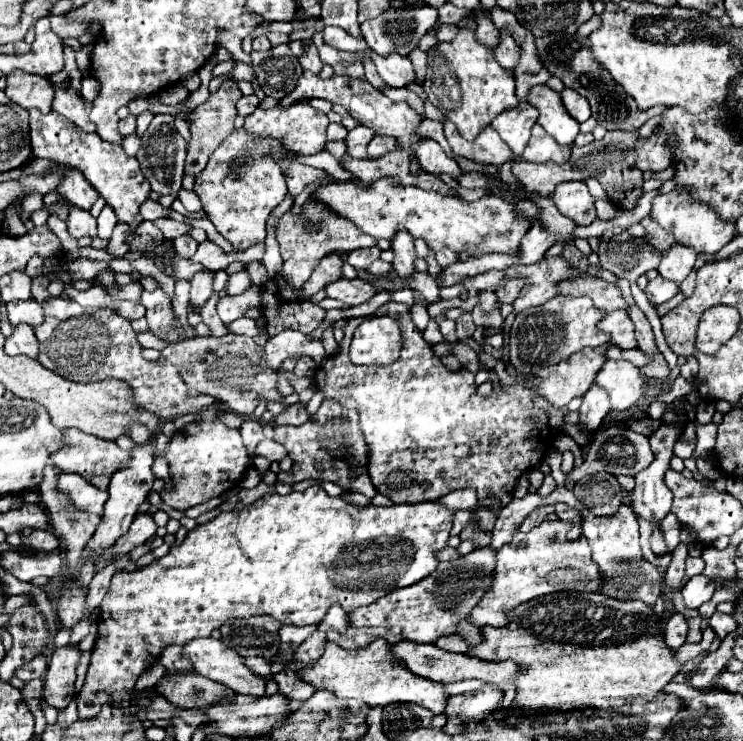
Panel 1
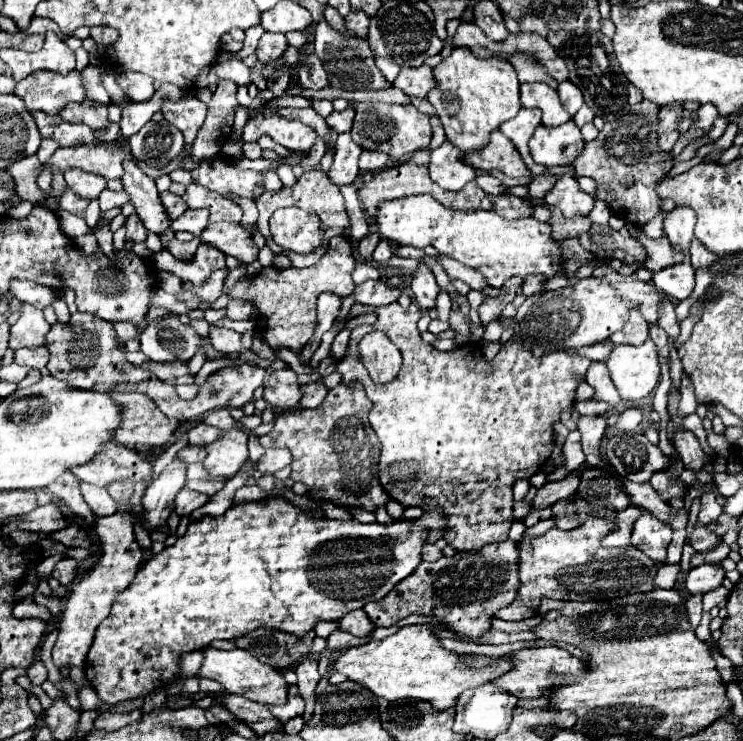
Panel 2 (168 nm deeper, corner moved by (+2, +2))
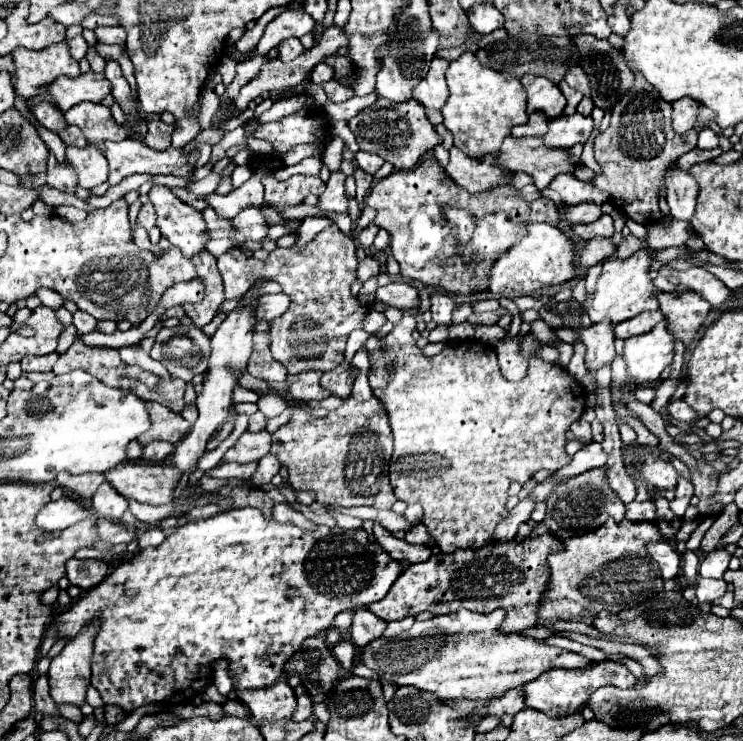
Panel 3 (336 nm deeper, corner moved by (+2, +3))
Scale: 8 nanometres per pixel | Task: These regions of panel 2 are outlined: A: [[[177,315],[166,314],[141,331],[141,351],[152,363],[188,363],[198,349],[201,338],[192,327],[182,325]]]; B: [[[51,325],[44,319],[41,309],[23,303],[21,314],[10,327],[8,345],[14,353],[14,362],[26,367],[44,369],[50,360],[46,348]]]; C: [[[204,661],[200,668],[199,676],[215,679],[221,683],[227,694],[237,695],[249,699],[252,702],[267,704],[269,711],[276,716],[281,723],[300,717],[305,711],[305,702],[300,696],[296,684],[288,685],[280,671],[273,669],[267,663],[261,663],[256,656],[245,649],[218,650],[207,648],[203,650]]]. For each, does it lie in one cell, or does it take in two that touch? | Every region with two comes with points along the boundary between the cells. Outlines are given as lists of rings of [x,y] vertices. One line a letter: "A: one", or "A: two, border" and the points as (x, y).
A: one
B: two, border (44, 346), (42, 345), (34, 349), (21, 347), (15, 351)
C: two, border (289, 686), (285, 702), (280, 705), (268, 706)

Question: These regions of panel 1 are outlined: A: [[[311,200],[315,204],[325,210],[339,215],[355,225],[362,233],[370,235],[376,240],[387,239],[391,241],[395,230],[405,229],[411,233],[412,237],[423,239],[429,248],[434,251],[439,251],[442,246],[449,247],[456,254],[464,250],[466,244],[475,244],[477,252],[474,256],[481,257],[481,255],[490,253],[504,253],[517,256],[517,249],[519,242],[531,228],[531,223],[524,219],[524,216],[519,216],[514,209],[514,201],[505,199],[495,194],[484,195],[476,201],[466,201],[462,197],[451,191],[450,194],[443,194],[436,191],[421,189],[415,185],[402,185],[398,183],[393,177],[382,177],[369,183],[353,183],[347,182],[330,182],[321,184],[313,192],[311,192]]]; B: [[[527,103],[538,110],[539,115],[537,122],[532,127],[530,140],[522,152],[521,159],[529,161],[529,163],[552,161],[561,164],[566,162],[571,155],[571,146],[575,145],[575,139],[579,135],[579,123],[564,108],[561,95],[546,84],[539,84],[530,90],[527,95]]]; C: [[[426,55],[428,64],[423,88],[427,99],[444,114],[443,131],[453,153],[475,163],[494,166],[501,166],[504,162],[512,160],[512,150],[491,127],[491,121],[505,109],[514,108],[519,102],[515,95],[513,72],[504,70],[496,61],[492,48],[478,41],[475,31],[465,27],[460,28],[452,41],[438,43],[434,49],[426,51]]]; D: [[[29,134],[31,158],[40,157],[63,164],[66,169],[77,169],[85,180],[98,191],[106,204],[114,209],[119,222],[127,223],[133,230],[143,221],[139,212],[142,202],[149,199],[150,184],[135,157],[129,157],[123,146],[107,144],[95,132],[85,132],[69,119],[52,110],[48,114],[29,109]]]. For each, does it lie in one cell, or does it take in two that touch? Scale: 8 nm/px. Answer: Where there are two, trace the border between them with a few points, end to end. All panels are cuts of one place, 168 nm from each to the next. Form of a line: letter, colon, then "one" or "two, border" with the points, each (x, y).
A: one
B: two, border (536, 122), (560, 145), (570, 146)
C: two, border (445, 118), (468, 140), (472, 140), (486, 125), (490, 126)
D: one

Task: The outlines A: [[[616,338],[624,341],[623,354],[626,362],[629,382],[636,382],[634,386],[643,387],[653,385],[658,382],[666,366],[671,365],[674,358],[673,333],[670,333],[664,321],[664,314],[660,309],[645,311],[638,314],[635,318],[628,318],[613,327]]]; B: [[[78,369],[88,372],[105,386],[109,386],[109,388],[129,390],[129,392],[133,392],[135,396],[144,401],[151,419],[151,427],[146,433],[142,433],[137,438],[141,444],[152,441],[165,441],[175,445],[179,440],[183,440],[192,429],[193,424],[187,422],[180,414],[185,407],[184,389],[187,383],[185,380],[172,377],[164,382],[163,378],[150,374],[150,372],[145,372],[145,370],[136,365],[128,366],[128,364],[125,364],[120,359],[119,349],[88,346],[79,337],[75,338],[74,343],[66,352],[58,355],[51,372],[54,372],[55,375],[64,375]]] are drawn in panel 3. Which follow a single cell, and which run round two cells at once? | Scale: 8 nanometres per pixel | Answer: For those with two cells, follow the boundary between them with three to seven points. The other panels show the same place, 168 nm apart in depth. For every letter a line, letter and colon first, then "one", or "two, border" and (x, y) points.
A: two, border (663, 321), (661, 320), (641, 335), (627, 337), (623, 340)
B: two, border (144, 401), (148, 399), (158, 401), (179, 413)

